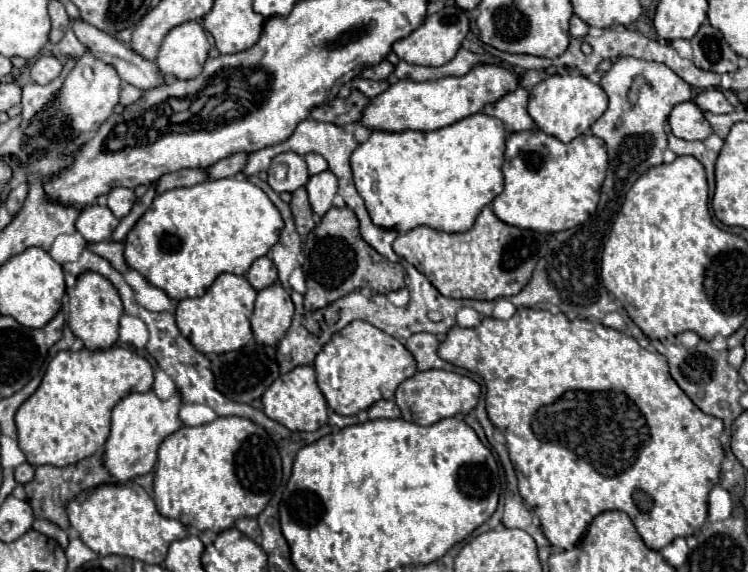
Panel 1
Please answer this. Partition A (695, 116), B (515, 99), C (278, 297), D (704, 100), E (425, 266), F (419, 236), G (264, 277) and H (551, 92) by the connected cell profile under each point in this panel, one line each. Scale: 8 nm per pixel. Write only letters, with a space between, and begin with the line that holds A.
A
B
C
D
E F
G
H

